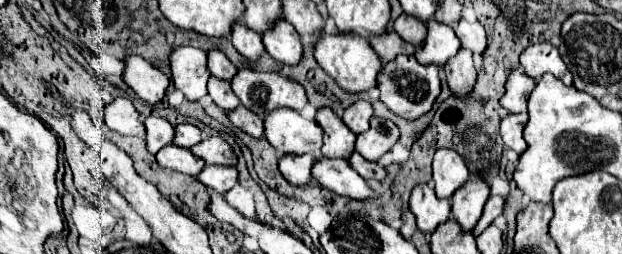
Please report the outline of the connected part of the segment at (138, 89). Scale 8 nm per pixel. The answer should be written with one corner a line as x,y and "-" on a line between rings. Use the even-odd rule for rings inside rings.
132,54
124,58
124,82
136,92
138,98
150,102
150,104
158,104
168,88
168,76
164,72
160,72
156,66
152,66
148,60

